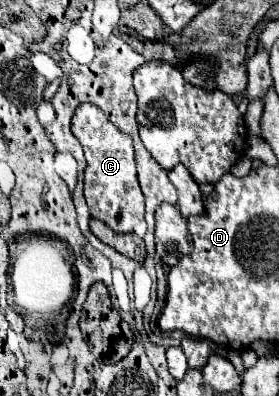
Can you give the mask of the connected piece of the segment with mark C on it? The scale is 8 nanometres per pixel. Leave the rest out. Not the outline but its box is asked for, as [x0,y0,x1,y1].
[72,104,144,232]

